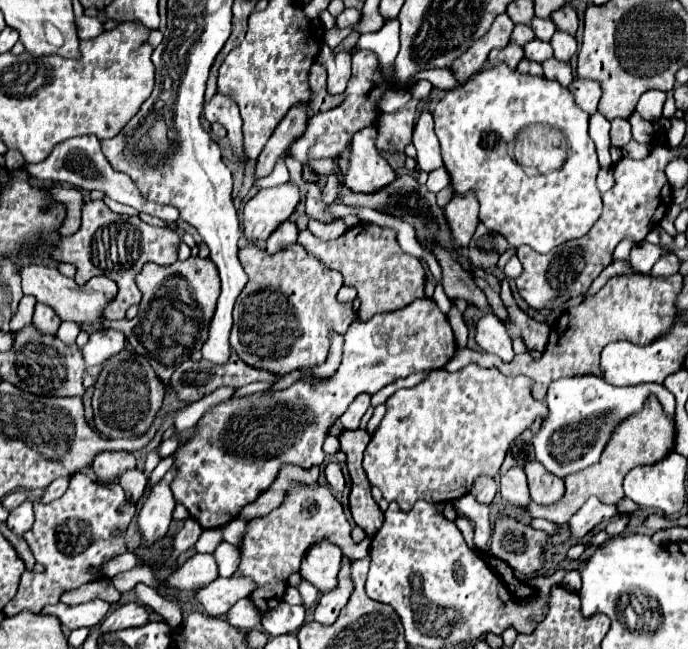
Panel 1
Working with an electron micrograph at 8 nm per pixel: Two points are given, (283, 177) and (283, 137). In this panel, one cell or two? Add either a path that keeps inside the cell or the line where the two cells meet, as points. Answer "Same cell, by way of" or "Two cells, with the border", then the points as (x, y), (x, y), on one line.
Two cells, with the border (256, 180), (261, 180), (262, 178), (269, 176), (272, 173), (272, 170), (276, 165), (276, 162), (279, 159), (283, 158)

